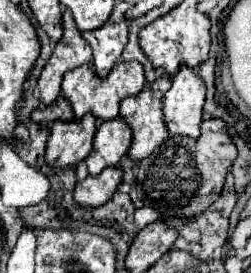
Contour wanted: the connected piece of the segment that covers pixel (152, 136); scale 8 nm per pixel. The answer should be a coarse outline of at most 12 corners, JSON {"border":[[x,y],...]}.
{"border":[[163,74],[121,102],[133,130],[129,156],[147,158],[169,136],[161,112]]}

